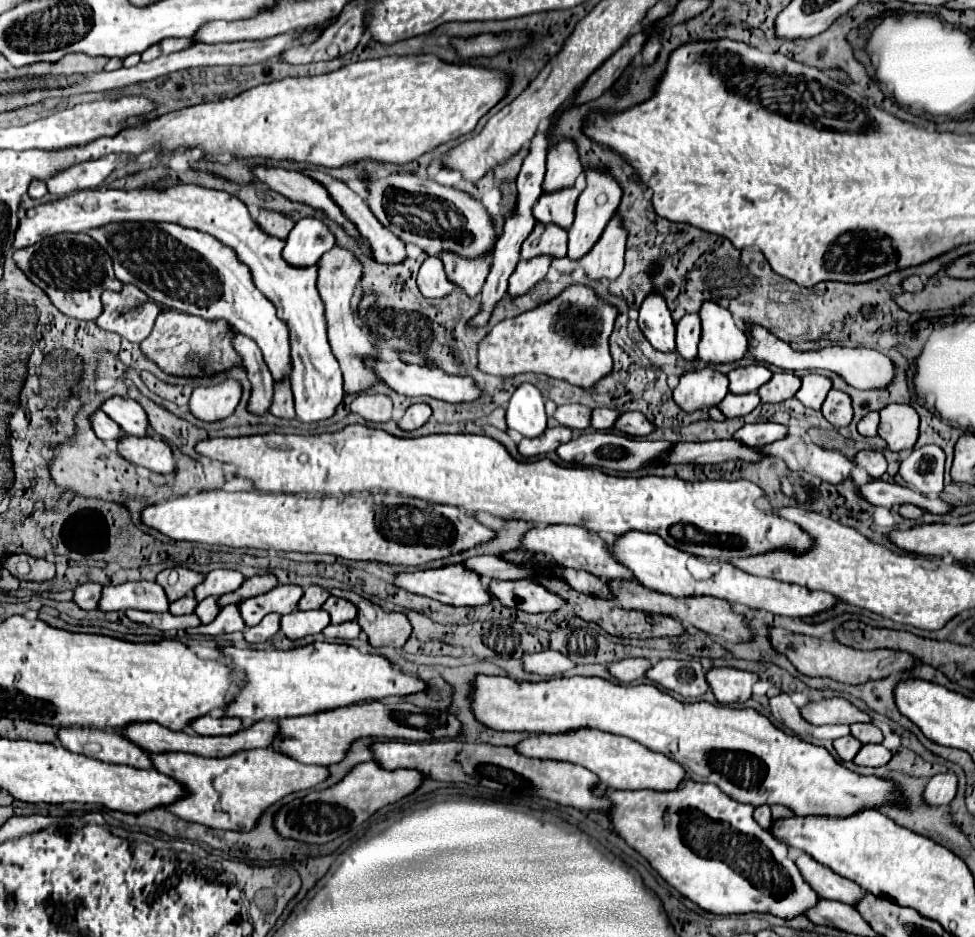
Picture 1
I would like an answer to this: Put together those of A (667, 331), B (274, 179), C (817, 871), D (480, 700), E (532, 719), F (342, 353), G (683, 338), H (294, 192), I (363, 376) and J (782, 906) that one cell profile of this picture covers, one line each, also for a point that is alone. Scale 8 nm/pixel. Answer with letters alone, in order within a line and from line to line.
A
B H
C
D E
F I
G
J

